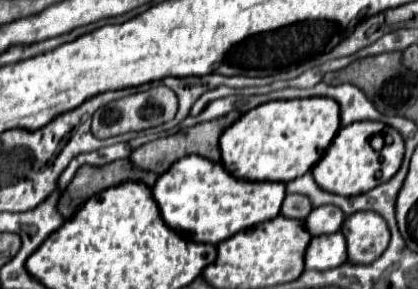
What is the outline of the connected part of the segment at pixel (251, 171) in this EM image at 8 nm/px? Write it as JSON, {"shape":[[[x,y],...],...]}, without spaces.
{"shape":[[[332,98],[274,100],[246,112],[220,138],[224,168],[242,180],[290,182],[316,166],[340,130],[340,106]]]}

